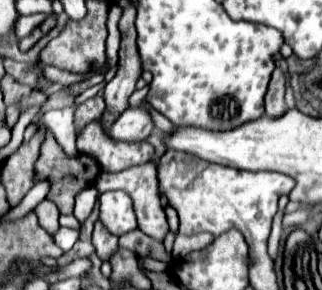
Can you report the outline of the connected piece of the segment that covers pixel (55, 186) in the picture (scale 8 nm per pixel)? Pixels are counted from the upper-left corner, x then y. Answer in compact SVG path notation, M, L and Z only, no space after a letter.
M38 125L38 131L44 133L44 141L42 141L42 147L40 147L40 157L36 161L36 183L38 181L50 181L50 191L48 191L46 199L56 203L60 213L72 213L76 195L82 189L94 185L94 181L96 181L96 177L100 173L100 165L98 165L96 157L92 157L92 155L78 153L74 157L68 157L64 153L64 149L56 143L56 139L54 139L54 135L52 135L52 131L48 127Z

